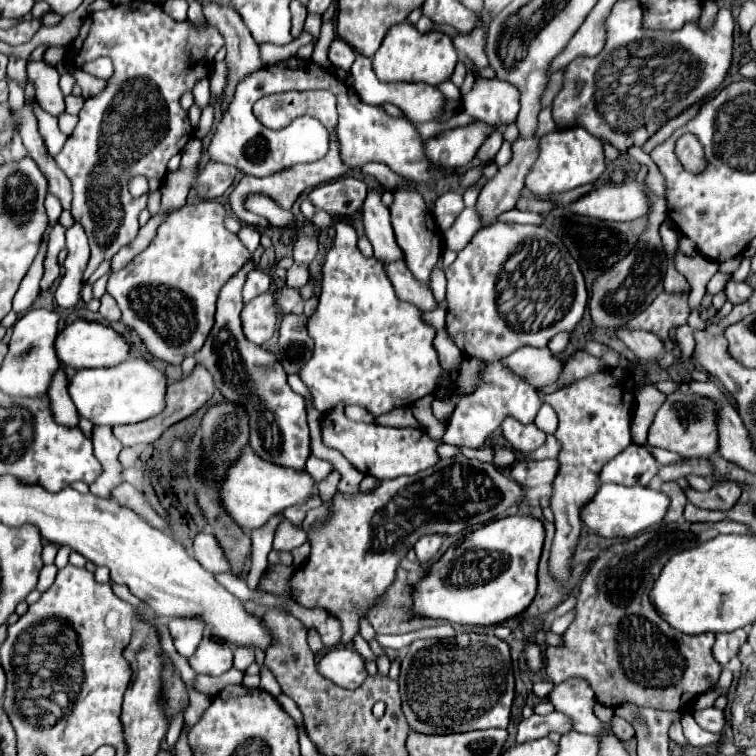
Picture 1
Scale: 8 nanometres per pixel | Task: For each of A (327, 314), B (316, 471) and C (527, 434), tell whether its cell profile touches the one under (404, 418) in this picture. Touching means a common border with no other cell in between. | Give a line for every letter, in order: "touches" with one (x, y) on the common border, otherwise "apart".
A: touches (392, 409)
B: apart
C: apart

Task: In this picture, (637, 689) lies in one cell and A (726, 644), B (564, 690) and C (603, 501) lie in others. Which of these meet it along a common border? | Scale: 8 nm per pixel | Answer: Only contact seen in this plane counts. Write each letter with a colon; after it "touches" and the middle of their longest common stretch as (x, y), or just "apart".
A: touches (712, 654)
B: touches (585, 680)
C: touches (641, 533)

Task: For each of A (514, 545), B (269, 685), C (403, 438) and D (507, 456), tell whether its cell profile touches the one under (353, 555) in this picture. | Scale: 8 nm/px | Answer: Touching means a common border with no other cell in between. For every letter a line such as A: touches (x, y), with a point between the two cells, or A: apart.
A: touches (487, 523)
B: apart
C: touches (411, 474)
D: touches (499, 467)

